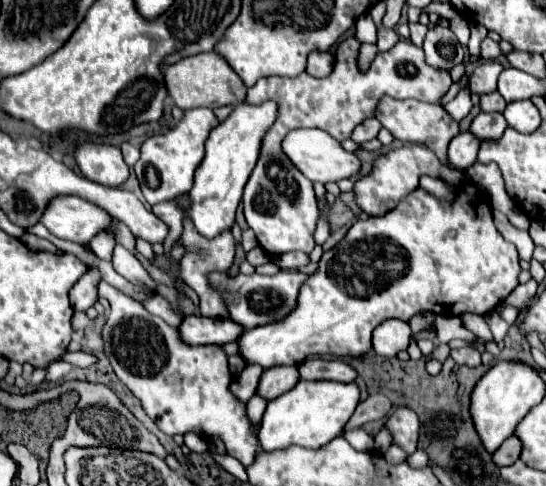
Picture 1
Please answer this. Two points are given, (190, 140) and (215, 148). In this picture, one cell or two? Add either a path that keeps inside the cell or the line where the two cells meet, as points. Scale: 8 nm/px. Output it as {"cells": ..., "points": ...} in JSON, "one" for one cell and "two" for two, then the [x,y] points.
{"cells":"two","points":[[185,195],[192,188],[195,171],[203,160],[205,141],[208,139],[210,132],[219,123]]}

